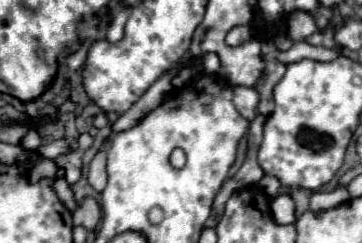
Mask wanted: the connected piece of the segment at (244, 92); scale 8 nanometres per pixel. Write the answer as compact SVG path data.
M234 87L234 105L238 109L238 113L252 121L256 117L256 107L258 107L258 93L256 89L250 89L250 87Z

